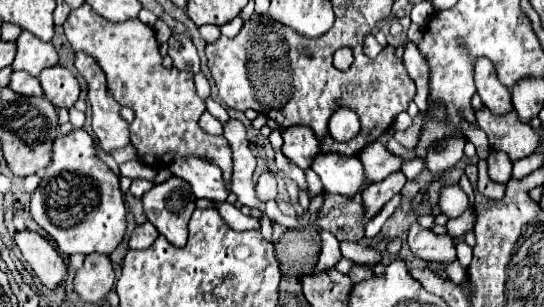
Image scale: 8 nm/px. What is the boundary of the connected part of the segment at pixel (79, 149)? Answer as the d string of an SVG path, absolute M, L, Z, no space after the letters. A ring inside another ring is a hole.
M73 130L67 136L61 136L53 142L53 158L45 168L45 176L39 188L31 198L31 216L33 220L57 242L59 250L67 256L71 254L111 254L125 238L127 218L125 218L125 202L119 190L119 176L103 164L93 148L93 138L85 130Z

